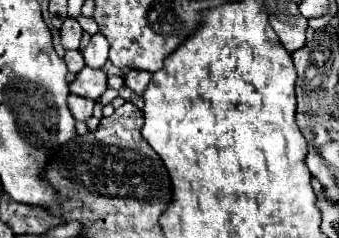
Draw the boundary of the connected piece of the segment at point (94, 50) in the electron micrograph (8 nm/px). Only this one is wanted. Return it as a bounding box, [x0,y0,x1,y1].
[83,34,109,68]

